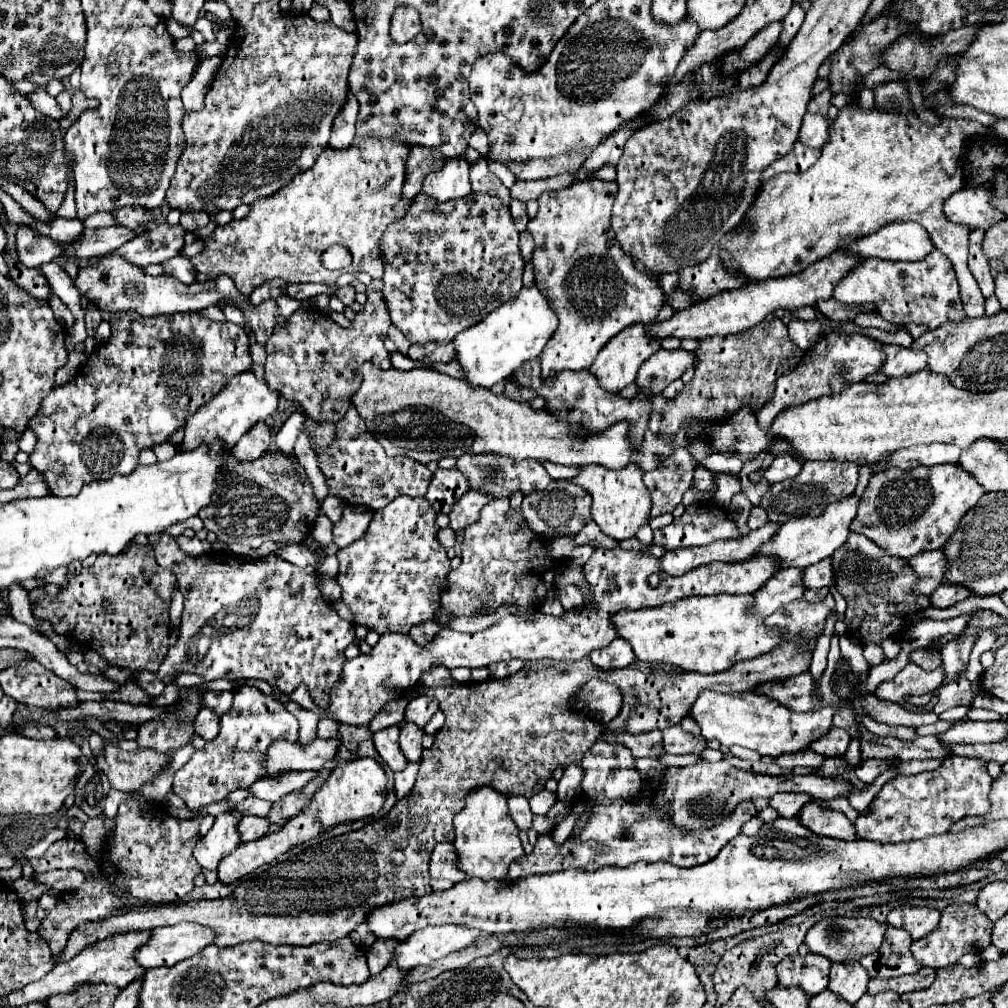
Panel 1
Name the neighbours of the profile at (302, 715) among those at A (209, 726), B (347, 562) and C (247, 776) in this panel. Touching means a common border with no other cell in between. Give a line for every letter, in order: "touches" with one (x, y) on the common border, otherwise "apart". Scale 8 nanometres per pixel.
A: apart
B: apart
C: touches (295, 718)

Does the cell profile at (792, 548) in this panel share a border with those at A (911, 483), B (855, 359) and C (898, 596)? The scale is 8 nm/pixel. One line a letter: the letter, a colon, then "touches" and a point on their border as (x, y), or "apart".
A: touches (855, 515)
B: apart
C: touches (842, 544)

